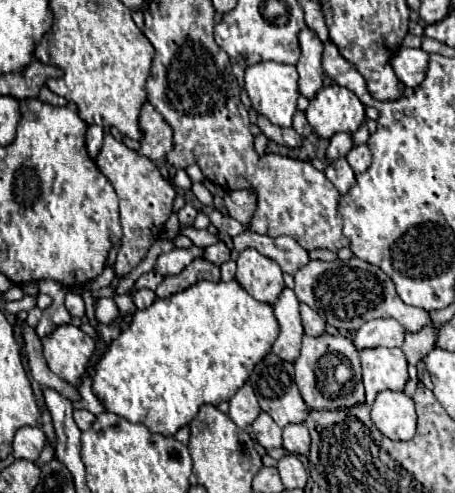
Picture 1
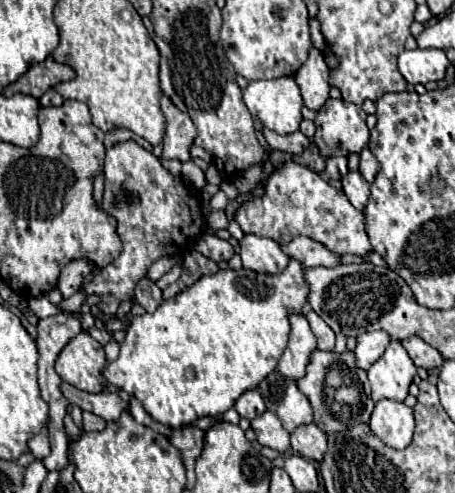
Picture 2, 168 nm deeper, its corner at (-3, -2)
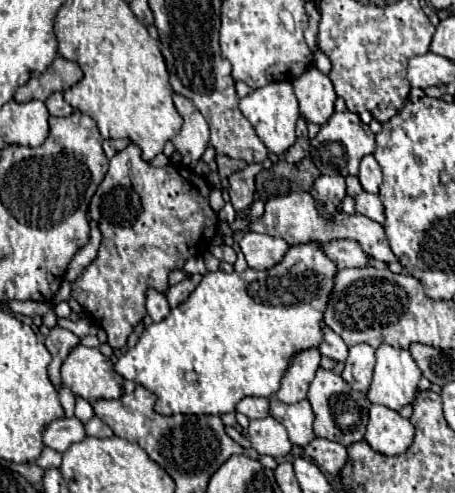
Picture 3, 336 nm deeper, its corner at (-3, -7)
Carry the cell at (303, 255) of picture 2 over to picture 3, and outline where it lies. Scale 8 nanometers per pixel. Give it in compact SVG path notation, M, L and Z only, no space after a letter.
M336 240L336 242L328 242L320 246L322 252L326 252L326 256L330 260L334 260L336 268L364 268L368 266L368 256L364 254L364 250L352 242L352 240Z

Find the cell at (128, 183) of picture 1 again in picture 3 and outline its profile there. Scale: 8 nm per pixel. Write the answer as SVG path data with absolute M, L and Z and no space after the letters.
M130 144L126 150L110 158L108 174L98 186L90 202L90 218L94 218L102 230L102 244L96 260L84 270L82 278L72 284L72 298L76 298L88 314L108 332L108 344L112 348L124 348L128 334L146 316L144 292L146 288L156 288L164 292L168 288L166 280L172 270L184 266L192 256L200 256L208 250L216 234L216 214L208 204L210 184L196 176L190 168L169 164L166 168L154 168L142 160L140 148Z

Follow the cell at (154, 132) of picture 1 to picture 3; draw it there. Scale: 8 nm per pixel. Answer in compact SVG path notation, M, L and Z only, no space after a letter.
M174 94L174 104L176 104L176 110L182 116L184 124L182 124L182 130L174 136L172 144L174 144L176 152L182 156L182 164L188 168L194 168L198 164L198 160L202 158L204 150L208 148L208 138L210 138L208 122L192 106L192 102L188 98Z

